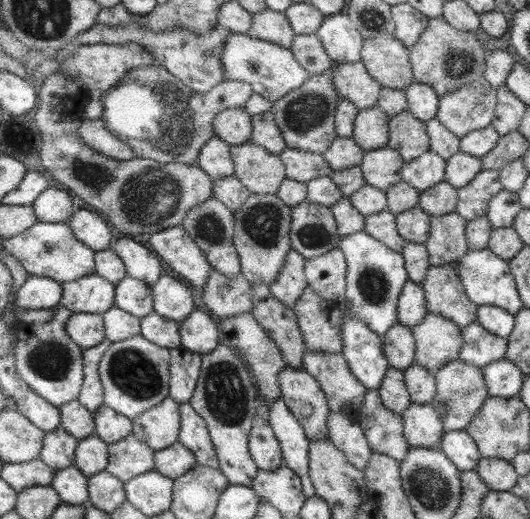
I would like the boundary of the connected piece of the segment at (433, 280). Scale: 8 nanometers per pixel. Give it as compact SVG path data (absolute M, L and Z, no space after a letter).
M451 265L431 266L423 283L431 313L448 317L465 328L476 319L476 304L465 297L457 269Z

